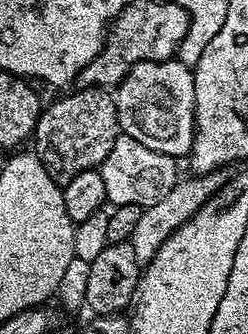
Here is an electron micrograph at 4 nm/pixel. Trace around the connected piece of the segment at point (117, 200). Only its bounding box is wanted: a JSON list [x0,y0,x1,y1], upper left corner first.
[100,135,180,207]

